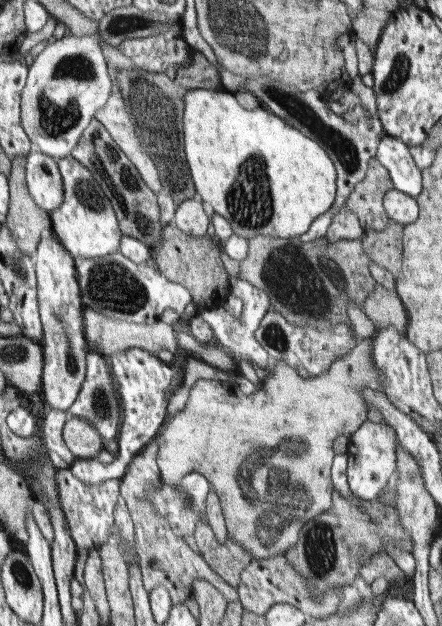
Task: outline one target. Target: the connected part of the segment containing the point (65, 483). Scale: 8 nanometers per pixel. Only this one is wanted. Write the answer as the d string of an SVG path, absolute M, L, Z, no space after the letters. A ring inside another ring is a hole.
M70 468L58 471L57 495L60 499L66 521L69 523L75 541L82 548L98 548L107 543L114 525L114 505L120 496L120 479L108 479L97 485L89 485L77 479Z

